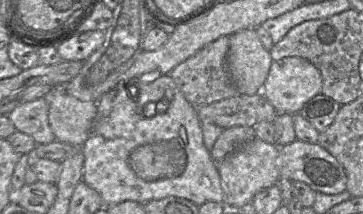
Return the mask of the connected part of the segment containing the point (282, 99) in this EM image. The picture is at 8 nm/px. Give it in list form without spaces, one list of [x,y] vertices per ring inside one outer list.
[[[302,57],[273,60],[261,94],[277,113],[296,114],[322,90],[318,68]]]

